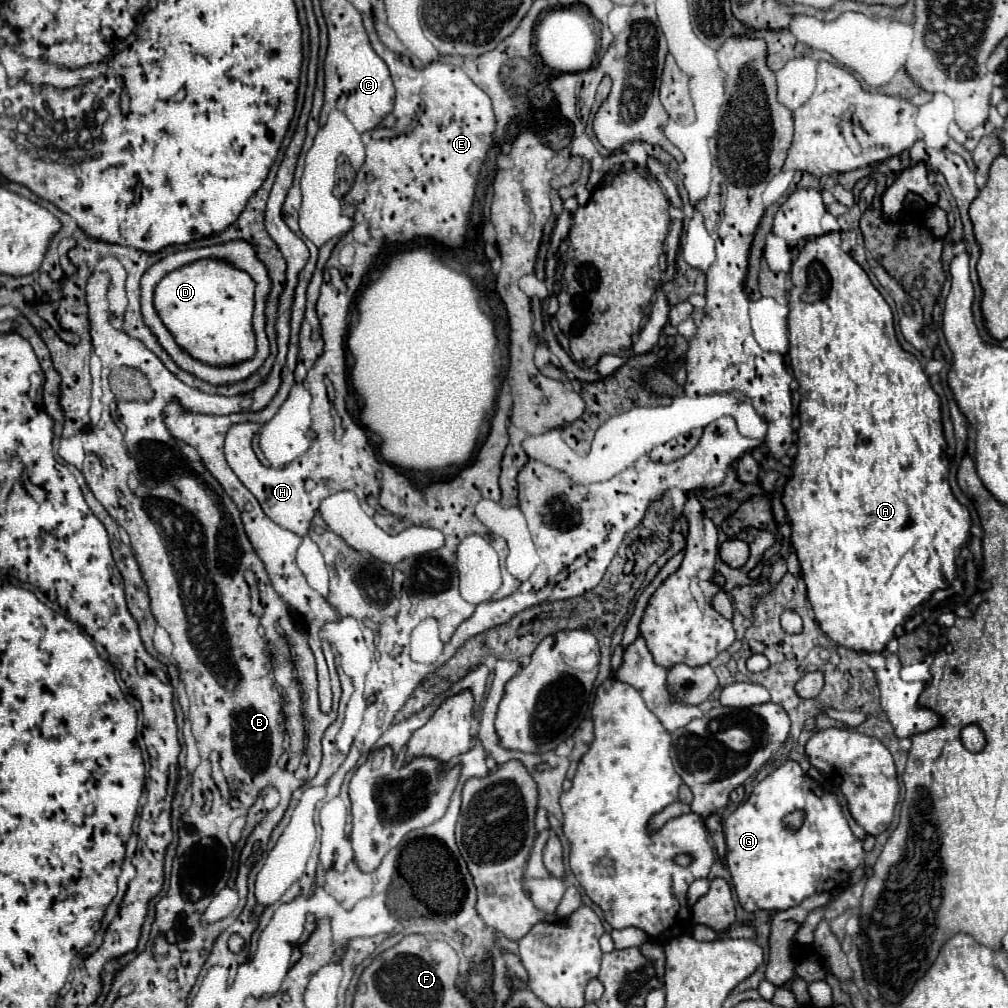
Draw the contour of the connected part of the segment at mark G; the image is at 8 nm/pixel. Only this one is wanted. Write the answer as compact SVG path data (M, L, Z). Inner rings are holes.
M791 760L761 780L747 802L729 814L723 824L723 834L727 842L727 869L741 906L749 912L787 910L815 892L839 888L865 858L861 840L853 836L837 798L823 792ZM791 810L805 812L803 828L797 832L783 826L783 818Z

